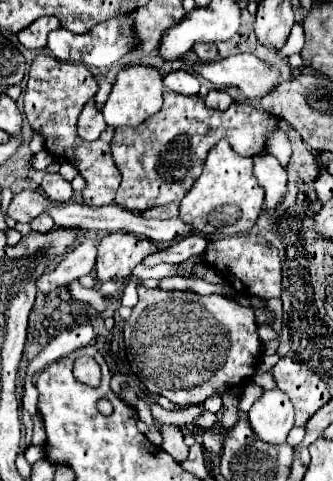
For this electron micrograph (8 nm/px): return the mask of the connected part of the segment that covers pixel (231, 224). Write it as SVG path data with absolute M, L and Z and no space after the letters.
M220 140L206 158L200 178L180 204L180 218L200 236L212 240L216 234L248 232L262 210L264 188L252 174L252 158L238 156L226 140Z

